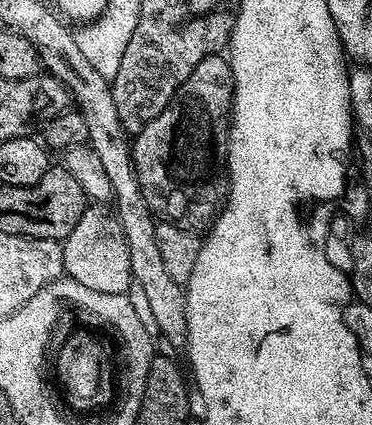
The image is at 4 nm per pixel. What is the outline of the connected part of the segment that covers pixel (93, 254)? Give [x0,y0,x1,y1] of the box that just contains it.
[62,205,133,294]

